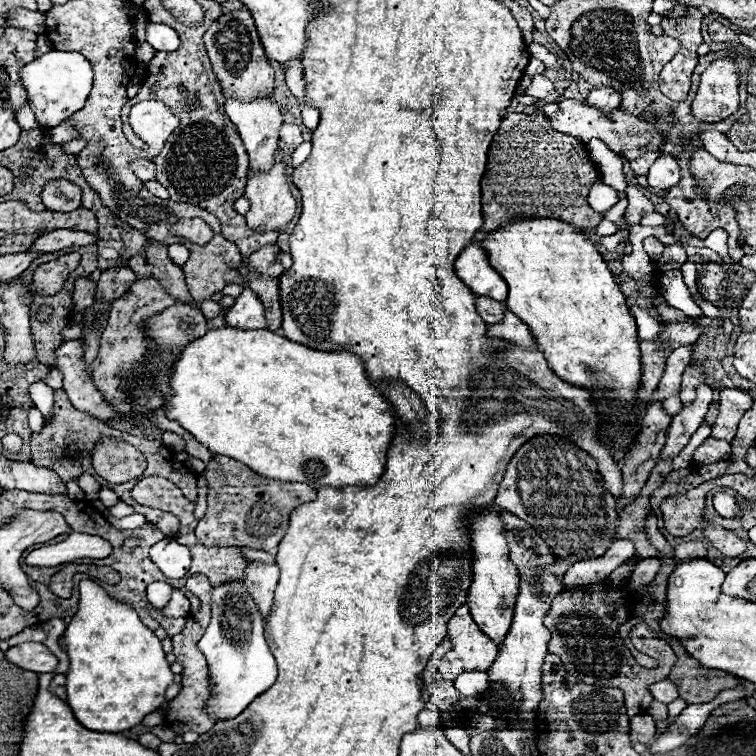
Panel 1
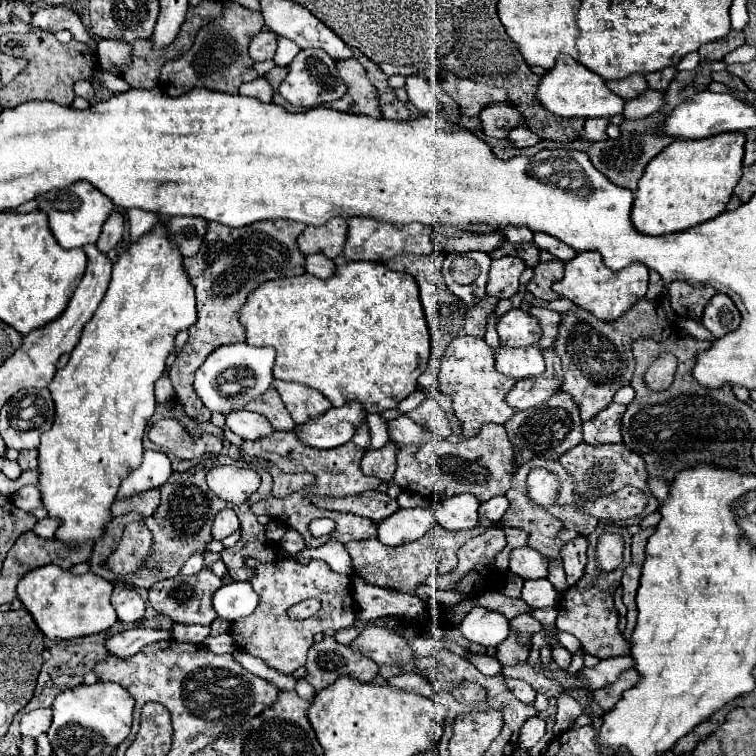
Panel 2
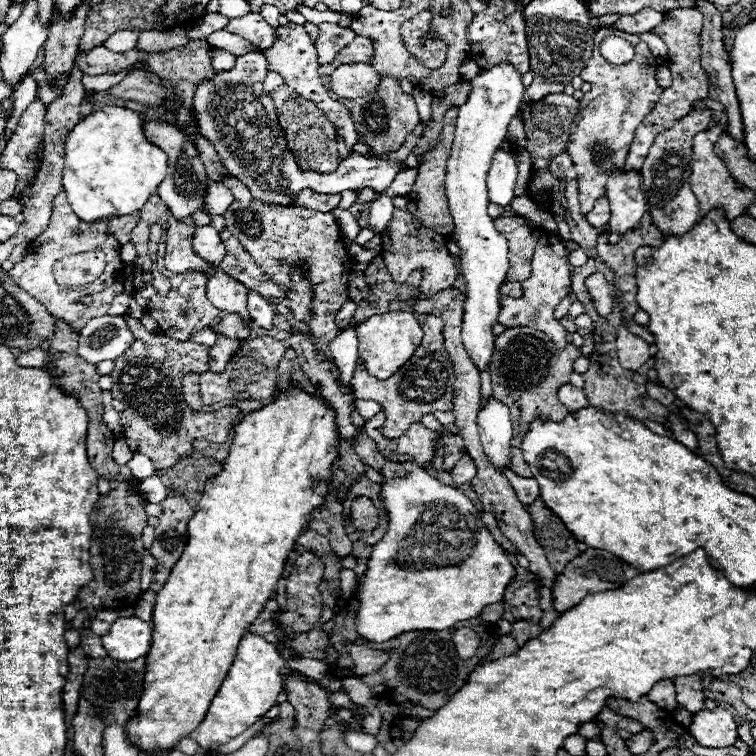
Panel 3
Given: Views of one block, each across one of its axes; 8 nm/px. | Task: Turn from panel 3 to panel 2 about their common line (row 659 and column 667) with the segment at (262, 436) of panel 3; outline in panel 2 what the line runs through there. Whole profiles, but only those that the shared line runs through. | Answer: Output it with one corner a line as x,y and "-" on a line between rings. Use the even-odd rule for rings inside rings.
718,134
718,138
706,138
706,142
672,142
658,154
644,170
638,190
634,194
632,206
632,224
640,234
664,236
672,232
682,232
692,226
698,226
706,220
716,218
724,212
732,190
742,178
742,158
744,158
744,134

